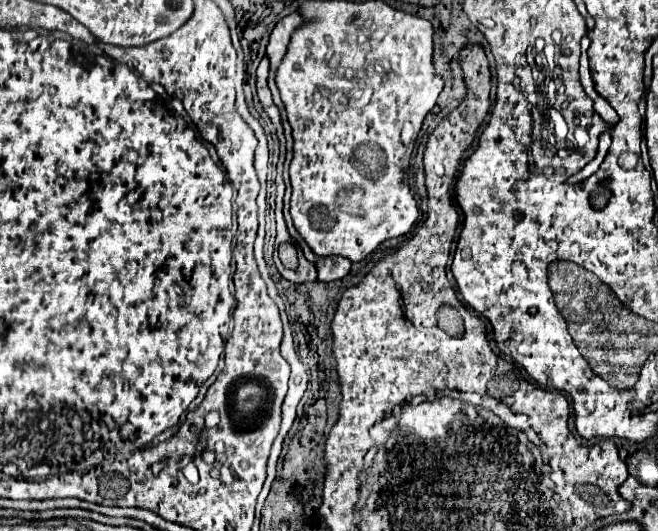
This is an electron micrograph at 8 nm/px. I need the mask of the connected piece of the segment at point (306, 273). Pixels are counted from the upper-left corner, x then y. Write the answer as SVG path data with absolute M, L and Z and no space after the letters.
M302 253L298 255L298 259L300 259L300 265L298 265L296 271L292 271L292 269L284 269L284 267L278 267L280 275L282 275L286 281L294 283L294 285L308 283L308 281L316 281L316 267L314 267L312 263L308 263L308 261L304 259Z

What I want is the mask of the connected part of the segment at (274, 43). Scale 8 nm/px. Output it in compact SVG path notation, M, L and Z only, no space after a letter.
M290 13L288 17L280 19L280 21L276 23L276 27L274 27L272 35L270 35L268 47L266 47L266 57L270 59L268 87L270 87L270 91L272 91L272 99L274 99L274 103L276 103L278 109L284 107L284 105L280 103L280 93L278 93L278 89L276 89L276 83L274 83L274 73L276 73L278 65L280 65L284 53L286 53L286 47L288 47L288 43L290 43L290 35L292 35L292 31L294 31L300 23L302 23L302 17L300 17L298 13Z

